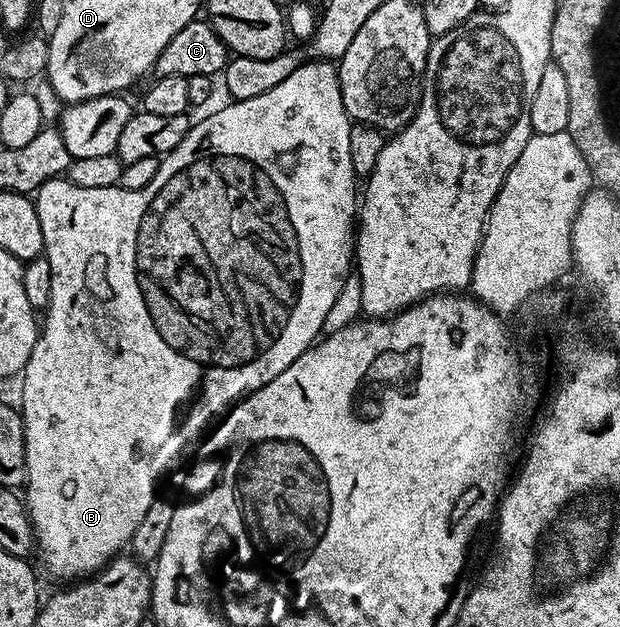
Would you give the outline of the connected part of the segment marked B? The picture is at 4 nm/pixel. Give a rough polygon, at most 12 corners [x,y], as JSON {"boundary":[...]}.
{"boundary":[[337,65],[37,188],[23,500],[69,583],[319,337]]}

